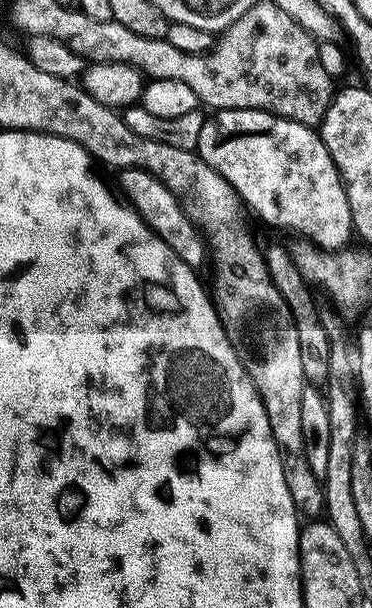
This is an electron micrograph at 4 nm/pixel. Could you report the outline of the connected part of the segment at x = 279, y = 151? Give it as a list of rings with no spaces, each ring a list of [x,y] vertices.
[[[215,110],[200,129],[200,141],[196,152],[216,173],[220,173],[236,189],[236,193],[251,212],[254,211],[266,223],[274,227],[292,227],[303,231],[311,242],[328,249],[337,248],[352,235],[350,206],[346,186],[338,174],[336,165],[324,145],[321,134],[315,128],[306,127],[291,119],[282,119],[267,111]]]

